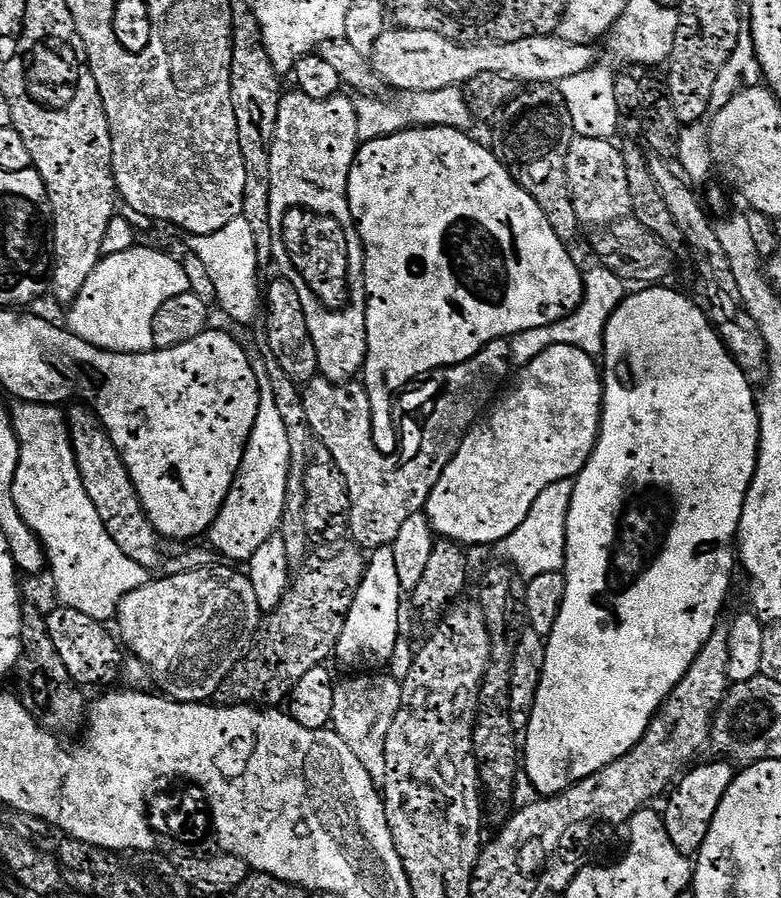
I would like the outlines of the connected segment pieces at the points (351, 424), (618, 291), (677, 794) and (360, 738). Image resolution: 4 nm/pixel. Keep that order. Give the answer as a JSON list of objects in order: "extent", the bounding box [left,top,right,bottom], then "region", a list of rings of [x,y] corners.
[{"extent":[303,390,435,550],"region":[[[328,390],[332,392],[308,392],[303,393],[304,409],[306,410],[305,424],[308,431],[319,443],[330,450],[338,470],[346,478],[348,497],[350,498],[350,510],[348,511],[348,522],[346,525],[350,536],[353,536],[355,543],[361,549],[373,550],[378,547],[386,547],[398,538],[398,530],[406,523],[415,512],[424,512],[430,494],[435,484],[428,484],[428,480],[412,480],[412,460],[402,462],[386,460],[383,449],[376,445],[376,436],[373,433],[372,411],[370,410],[370,394],[363,390],[356,392],[344,392],[348,390]]]},{"extent":[511,266,626,365],"region":[[[603,266],[595,267],[584,272],[584,297],[573,312],[569,312],[563,320],[554,322],[550,326],[526,330],[511,337],[513,365],[528,364],[534,358],[538,358],[538,354],[542,354],[542,350],[550,350],[550,346],[558,346],[559,344],[574,346],[589,354],[601,351],[606,326],[610,322],[614,310],[618,310],[618,306],[624,301],[626,281]]]},{"extent":[662,758,733,858],"region":[[[720,758],[714,760],[716,761],[713,764],[697,763],[689,767],[671,789],[667,797],[668,809],[663,809],[662,812],[666,834],[670,834],[670,842],[674,842],[674,846],[678,846],[681,854],[689,858],[695,857],[702,842],[706,842],[706,834],[710,834],[710,822],[714,822],[714,814],[726,790],[732,784],[733,765]]]},{"extent":[331,674,402,782],"region":[[[352,674],[335,685],[333,690],[334,706],[331,727],[340,735],[342,742],[354,750],[358,762],[370,770],[370,778],[382,782],[386,778],[386,734],[390,734],[390,725],[394,723],[394,714],[402,706],[402,684],[399,679],[386,674]]]}]

